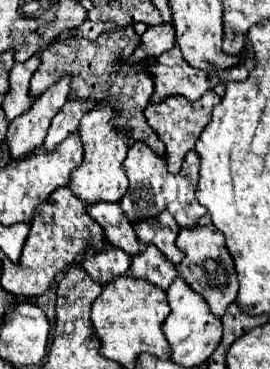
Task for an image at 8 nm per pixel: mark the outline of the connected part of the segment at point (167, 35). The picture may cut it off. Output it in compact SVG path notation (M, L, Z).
M162 23L162 27L148 27L148 31L142 35L142 43L134 51L134 59L128 57L124 63L142 61L148 57L158 57L162 51L168 51L174 47L174 27L172 23Z

